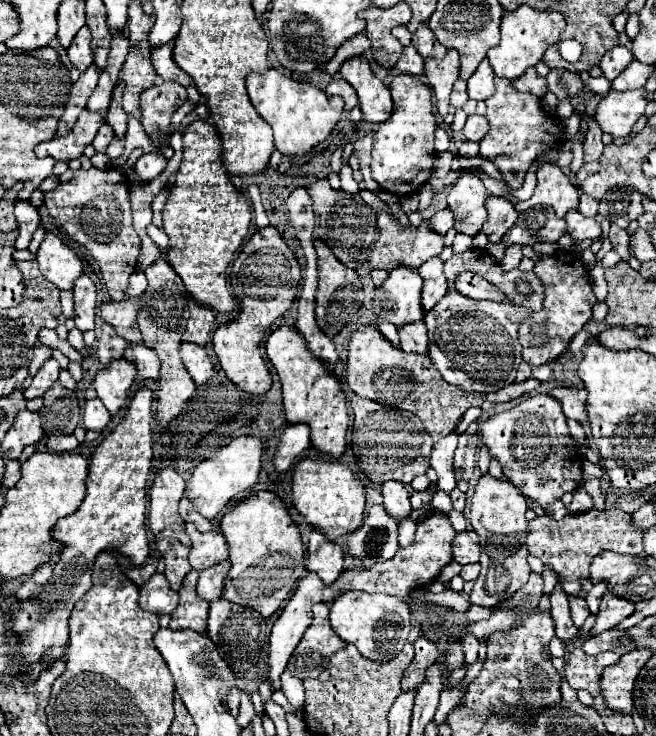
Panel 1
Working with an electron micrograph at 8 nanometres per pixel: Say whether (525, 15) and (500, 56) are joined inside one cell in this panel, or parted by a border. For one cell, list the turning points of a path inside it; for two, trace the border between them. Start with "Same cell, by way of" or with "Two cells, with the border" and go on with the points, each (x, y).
Same cell, by way of (516, 35)

